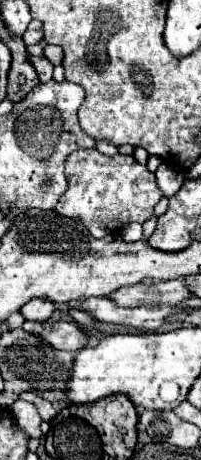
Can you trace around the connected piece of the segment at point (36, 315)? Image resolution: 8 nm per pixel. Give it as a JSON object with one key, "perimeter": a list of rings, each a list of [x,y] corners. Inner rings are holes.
{"perimeter":[[[33,298],[21,308],[21,314],[33,322],[47,322],[53,314],[53,302],[45,298]]]}

